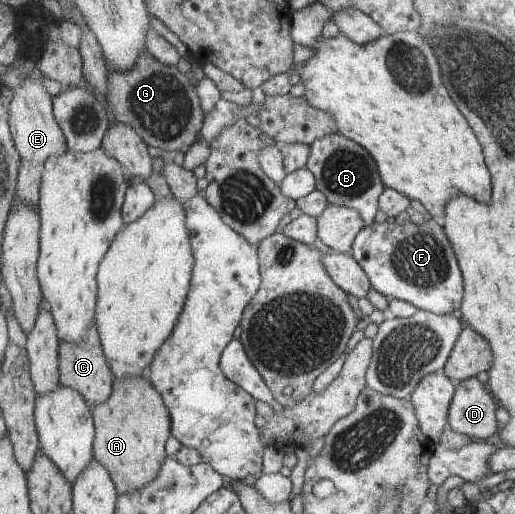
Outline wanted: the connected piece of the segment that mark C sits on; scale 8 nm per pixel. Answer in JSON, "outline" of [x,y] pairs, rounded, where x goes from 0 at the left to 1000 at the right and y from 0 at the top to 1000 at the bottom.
{"outline":[[[186,626],[155,667],[120,667],[115,696],[118,747],[148,759],[169,780],[175,798],[212,782],[221,763],[221,732],[200,685]]]}

